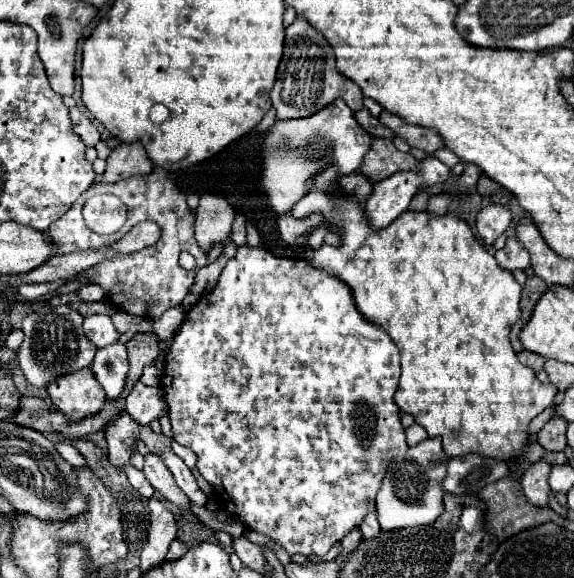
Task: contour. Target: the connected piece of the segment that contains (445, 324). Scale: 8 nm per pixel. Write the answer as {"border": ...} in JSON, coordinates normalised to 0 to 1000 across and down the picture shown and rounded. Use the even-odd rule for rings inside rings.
{"border":[[[568,292],[561,296],[557,303],[551,303],[551,310],[544,313],[540,320],[540,334],[523,344],[523,351],[512,355],[509,362],[509,372],[516,375],[537,375],[544,369],[564,369],[564,389],[571,400],[585,400],[592,403],[596,410],[596,427],[592,431],[582,431],[582,427],[557,427],[554,434],[544,434],[540,441],[533,441],[533,452],[544,455],[551,465],[561,465],[568,469],[571,476],[582,476],[585,483],[596,483],[610,503],[613,503],[613,514],[617,514],[617,524],[624,531],[624,538],[645,555],[645,559],[659,559],[666,569],[676,573],[676,580],[683,583],[683,590],[690,593],[690,600],[697,604],[697,621],[700,621],[700,652],[697,652],[697,666],[693,666],[693,676],[686,683],[690,690],[690,701],[718,718],[725,725],[725,732],[732,732],[742,746],[746,746],[746,756],[770,756],[774,766],[784,766],[784,770],[774,770],[774,784],[784,787],[784,791],[798,791],[798,787],[812,787],[812,784],[833,784],[833,787],[843,787],[843,791],[861,791],[868,798],[889,798],[895,791],[906,791],[923,763],[923,728],[944,715],[948,708],[962,704],[965,701],[965,687],[969,687],[969,670],[962,666],[944,666],[930,642],[920,638],[916,631],[909,631],[889,597],[889,566],[906,552],[906,503],[909,497],[899,490],[899,483],[892,479],[892,472],[878,469],[861,441],[854,441],[833,417],[829,410],[822,407],[819,393],[812,382],[791,375],[791,372],[753,372],[753,369],[721,369],[721,365],[707,365],[700,369],[686,386],[679,386],[676,393],[662,396],[662,400],[648,400],[634,379],[634,362],[613,348],[610,341],[599,341],[592,330],[589,330],[589,296],[582,292]]]}

